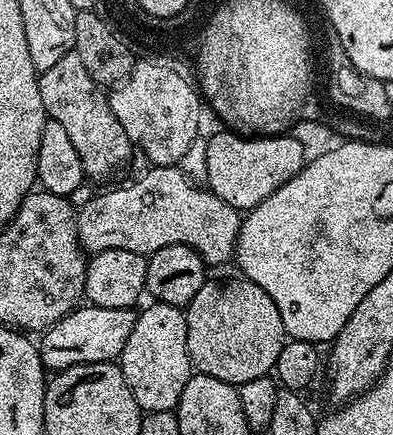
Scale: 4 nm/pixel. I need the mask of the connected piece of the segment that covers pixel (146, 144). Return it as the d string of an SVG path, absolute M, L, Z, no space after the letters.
M164 62L141 64L133 77L124 78L109 90L112 115L120 119L120 127L124 127L131 146L137 152L139 149L151 166L177 166L184 159L184 151L199 140L198 124L202 121L204 101L195 82L190 82L184 73Z

